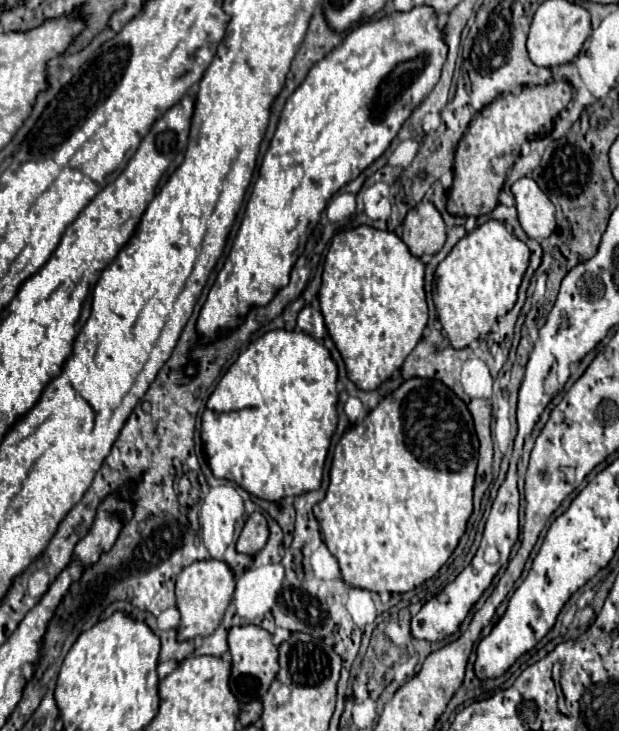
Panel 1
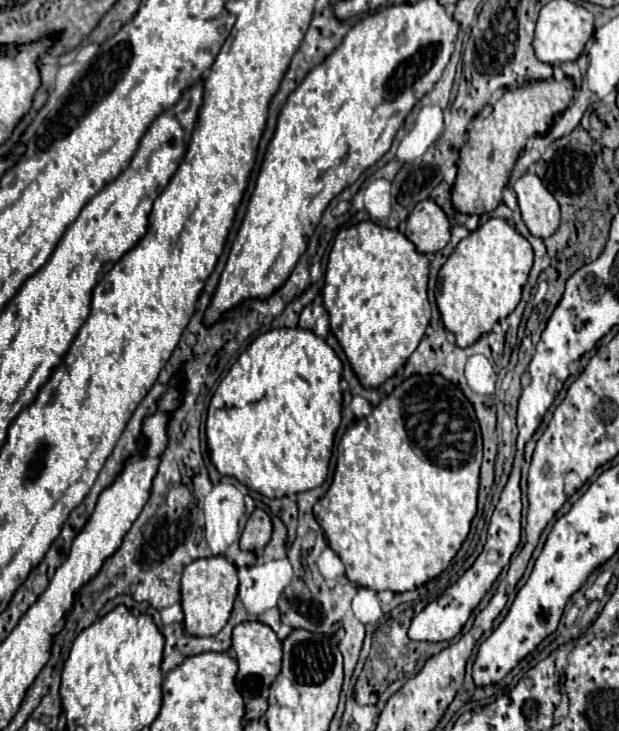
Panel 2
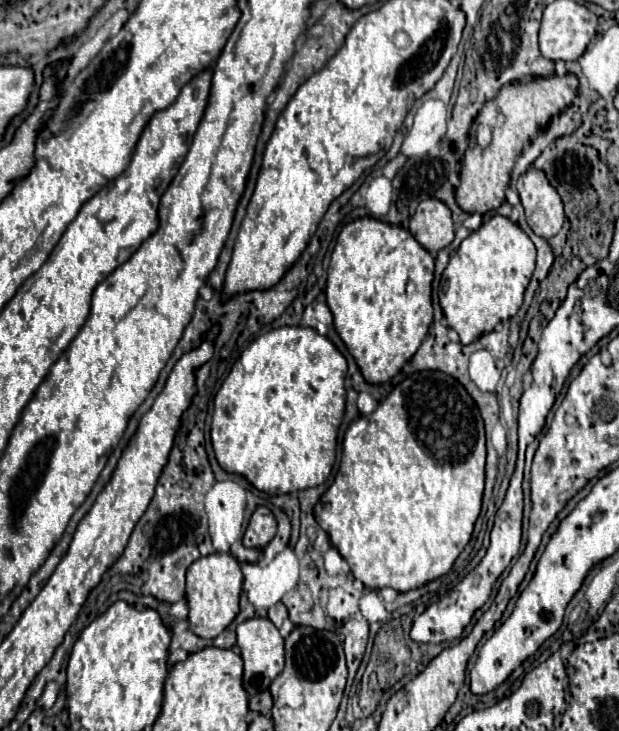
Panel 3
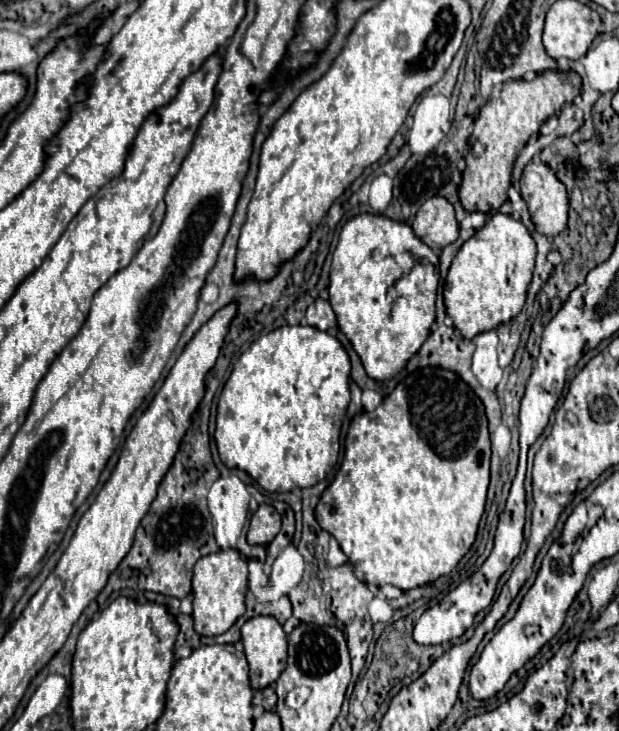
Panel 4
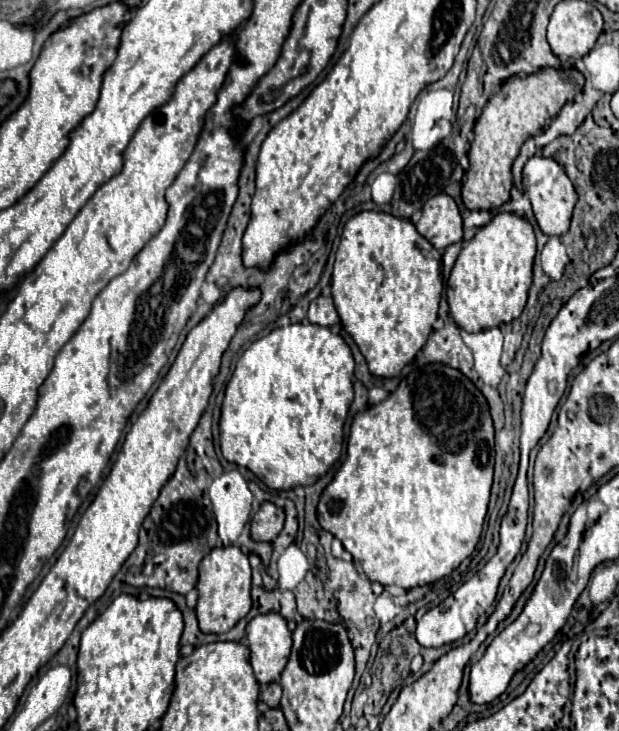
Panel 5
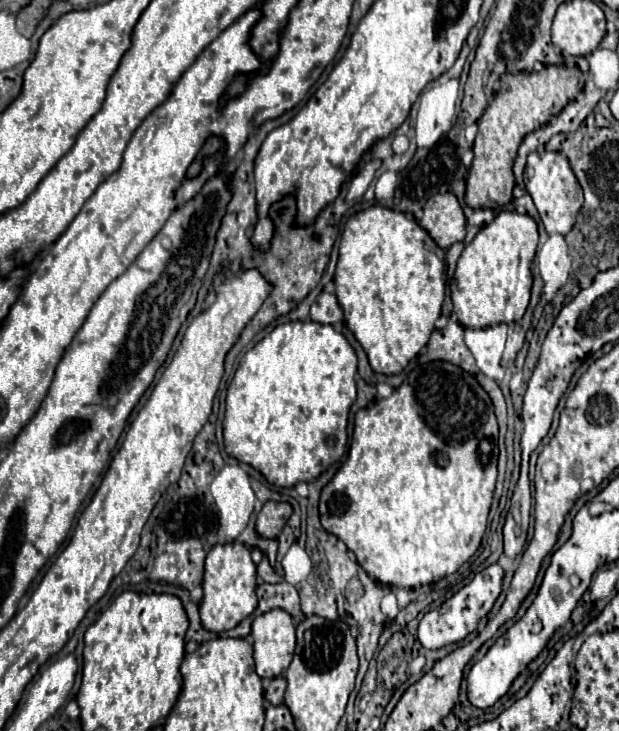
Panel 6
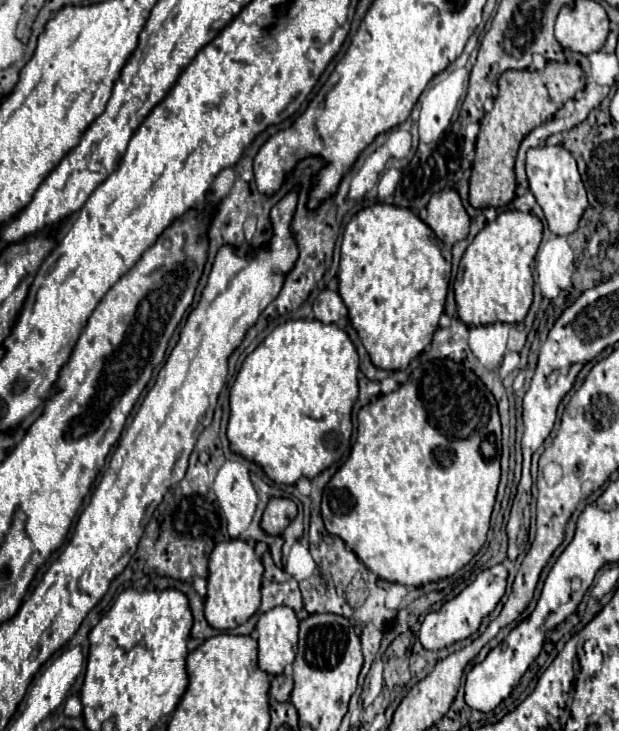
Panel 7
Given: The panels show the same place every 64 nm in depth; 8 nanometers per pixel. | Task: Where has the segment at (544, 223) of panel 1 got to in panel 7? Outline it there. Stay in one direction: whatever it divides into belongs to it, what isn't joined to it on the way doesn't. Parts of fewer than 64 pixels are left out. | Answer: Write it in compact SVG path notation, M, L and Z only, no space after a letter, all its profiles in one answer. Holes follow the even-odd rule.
M542 146L542 148L530 148L528 150L528 162L526 162L526 176L530 184L530 192L534 194L536 202L540 204L548 228L554 234L568 236L578 228L578 222L588 206L584 184L580 180L576 160L572 160L572 154L562 146Z

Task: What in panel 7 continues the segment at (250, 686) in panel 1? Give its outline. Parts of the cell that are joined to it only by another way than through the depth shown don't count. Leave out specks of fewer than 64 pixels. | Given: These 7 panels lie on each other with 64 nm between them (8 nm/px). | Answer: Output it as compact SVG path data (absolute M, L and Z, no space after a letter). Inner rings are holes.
M278 606L258 618L258 668L270 676L282 674L296 656L298 618L292 608Z

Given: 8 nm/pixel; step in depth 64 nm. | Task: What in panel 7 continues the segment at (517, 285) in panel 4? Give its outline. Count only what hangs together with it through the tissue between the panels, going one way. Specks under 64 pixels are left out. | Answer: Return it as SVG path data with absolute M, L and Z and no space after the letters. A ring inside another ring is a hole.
M504 210L498 214L498 218L490 224L486 224L478 236L472 240L472 244L466 248L464 256L459 263L460 278L454 282L454 298L458 308L458 318L466 326L486 326L494 322L508 322L518 324L526 318L528 308L532 304L532 262L538 250L538 244L542 240L542 222L534 214L524 214L518 210Z

